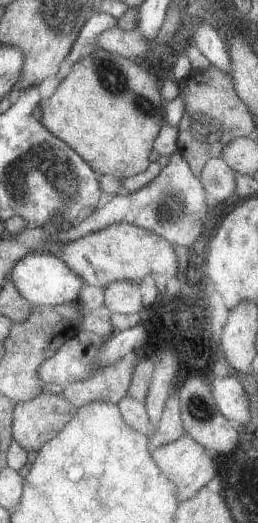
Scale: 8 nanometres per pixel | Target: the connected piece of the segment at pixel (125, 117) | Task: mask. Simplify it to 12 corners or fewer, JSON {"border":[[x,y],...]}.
{"border":[[133,59],[73,64],[42,125],[98,175],[147,170],[165,99]]}

